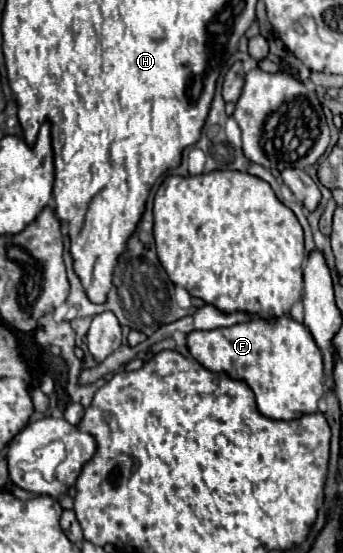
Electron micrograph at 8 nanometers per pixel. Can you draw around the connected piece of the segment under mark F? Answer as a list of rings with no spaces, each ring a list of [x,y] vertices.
[[[252,318],[242,324],[218,330],[192,330],[186,336],[188,350],[210,372],[226,372],[232,378],[244,380],[256,394],[258,410],[272,420],[296,420],[318,410],[318,400],[324,396],[322,388],[322,354],[308,332],[308,328],[292,318]]]

